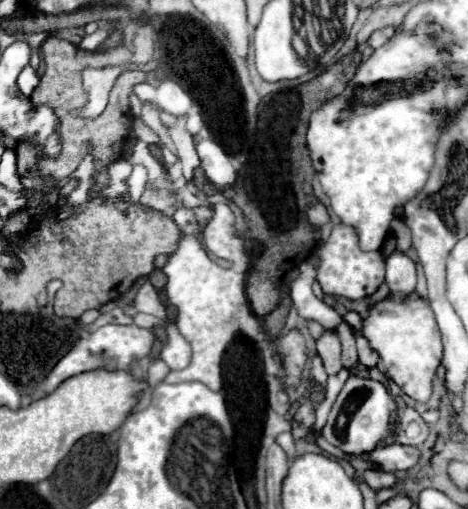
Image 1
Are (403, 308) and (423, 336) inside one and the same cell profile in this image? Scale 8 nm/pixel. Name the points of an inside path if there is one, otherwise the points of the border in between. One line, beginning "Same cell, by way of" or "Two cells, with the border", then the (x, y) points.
Same cell, by way of (411, 324)

